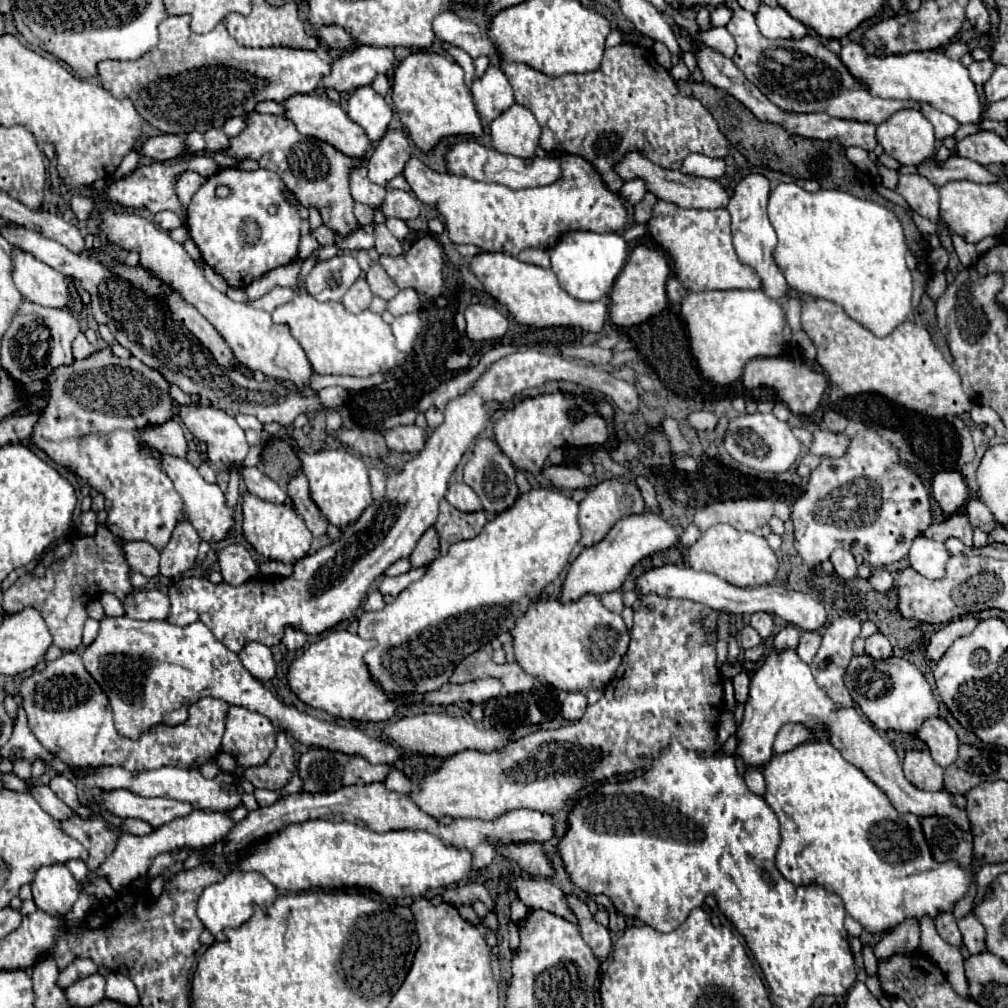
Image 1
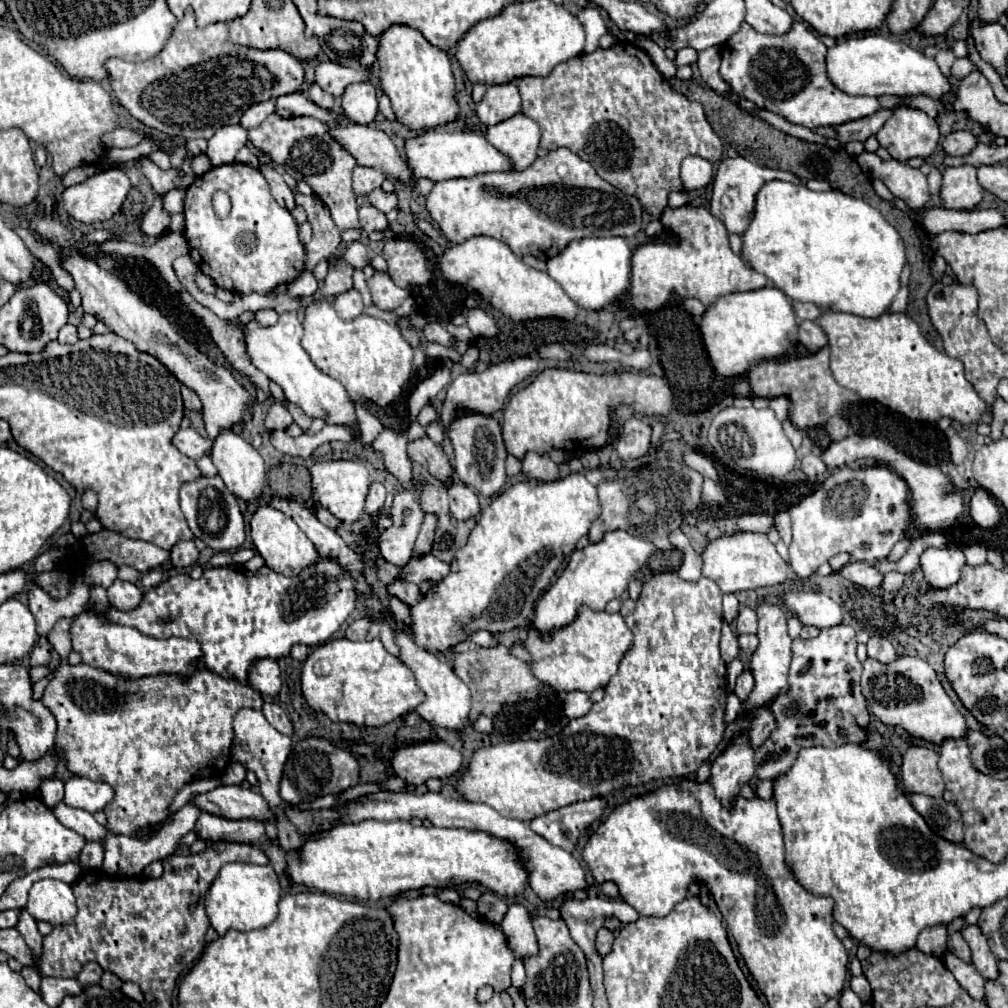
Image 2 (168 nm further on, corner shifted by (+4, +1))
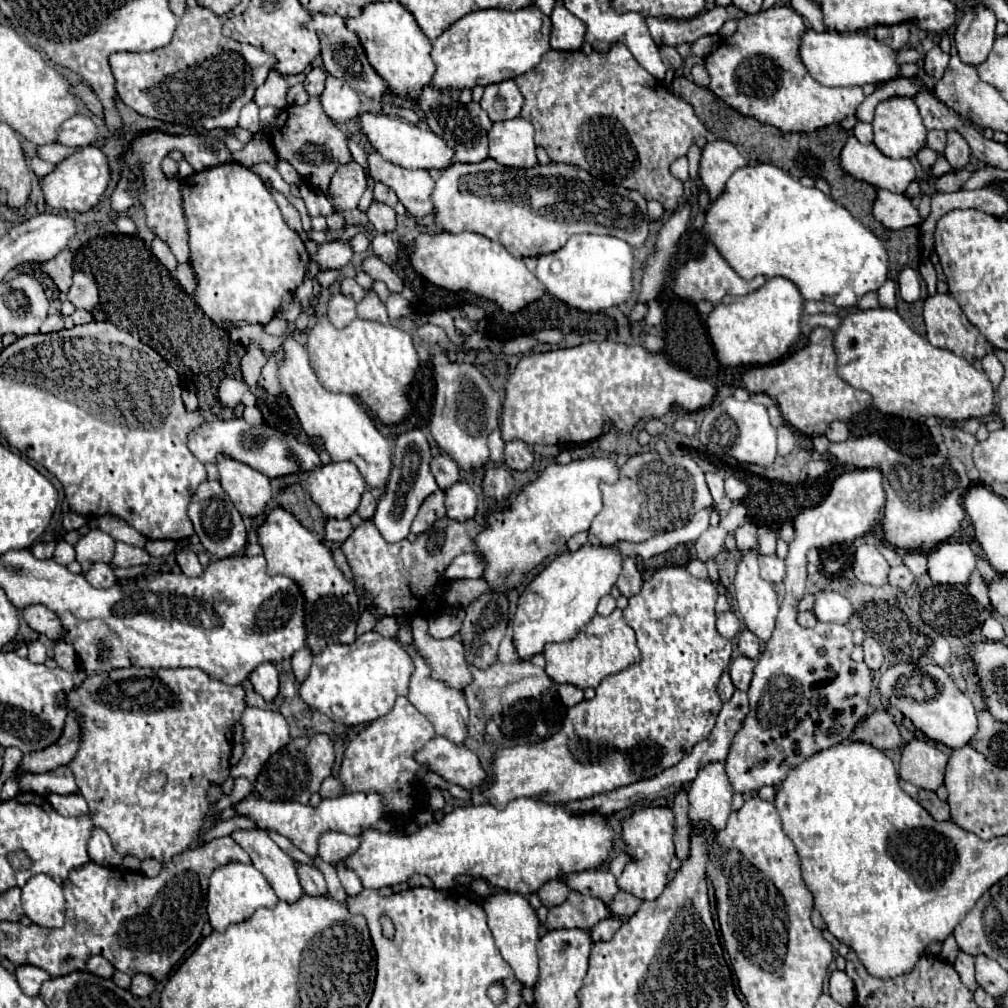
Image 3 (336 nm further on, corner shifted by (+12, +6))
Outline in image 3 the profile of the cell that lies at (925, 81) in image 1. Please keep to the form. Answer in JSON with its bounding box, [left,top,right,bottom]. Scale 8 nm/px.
[800,27,898,87]

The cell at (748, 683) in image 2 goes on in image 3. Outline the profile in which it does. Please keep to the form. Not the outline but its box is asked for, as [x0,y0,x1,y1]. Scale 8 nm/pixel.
[730,655,754,691]

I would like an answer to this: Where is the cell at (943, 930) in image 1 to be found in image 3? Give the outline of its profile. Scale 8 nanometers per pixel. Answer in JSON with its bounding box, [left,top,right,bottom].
[954,953,978,991]

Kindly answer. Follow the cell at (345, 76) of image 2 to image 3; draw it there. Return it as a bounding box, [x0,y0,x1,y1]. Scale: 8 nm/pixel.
[302,67,326,97]

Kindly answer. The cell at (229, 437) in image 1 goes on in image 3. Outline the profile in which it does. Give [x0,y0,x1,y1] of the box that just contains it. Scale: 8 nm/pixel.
[218,455,272,517]

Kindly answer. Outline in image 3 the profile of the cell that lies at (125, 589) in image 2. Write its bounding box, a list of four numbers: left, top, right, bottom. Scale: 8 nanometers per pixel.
[84,563,118,589]

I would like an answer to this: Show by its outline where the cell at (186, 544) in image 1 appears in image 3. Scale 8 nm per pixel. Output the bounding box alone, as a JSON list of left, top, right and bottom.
[176,549,202,577]

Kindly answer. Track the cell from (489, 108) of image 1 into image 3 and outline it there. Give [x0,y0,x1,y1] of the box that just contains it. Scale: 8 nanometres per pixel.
[480,79,524,121]

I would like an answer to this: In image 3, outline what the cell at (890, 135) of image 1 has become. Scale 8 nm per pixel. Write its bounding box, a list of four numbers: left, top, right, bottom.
[874,97,926,157]

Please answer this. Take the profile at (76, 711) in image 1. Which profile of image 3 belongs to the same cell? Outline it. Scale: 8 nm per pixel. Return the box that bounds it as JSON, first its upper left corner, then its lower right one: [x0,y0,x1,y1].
[66,667,246,863]

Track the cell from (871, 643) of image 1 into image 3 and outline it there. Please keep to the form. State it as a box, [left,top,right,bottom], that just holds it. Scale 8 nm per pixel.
[862,637,884,671]

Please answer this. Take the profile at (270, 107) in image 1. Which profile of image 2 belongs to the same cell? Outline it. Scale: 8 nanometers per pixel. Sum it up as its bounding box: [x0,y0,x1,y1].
[276,92,336,124]

